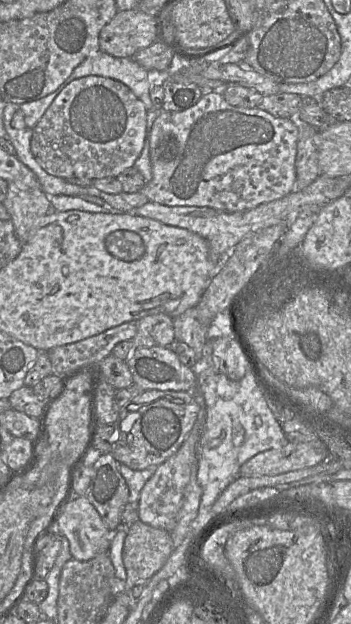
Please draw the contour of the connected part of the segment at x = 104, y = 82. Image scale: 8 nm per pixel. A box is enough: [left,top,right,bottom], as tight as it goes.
[31,75,147,179]

